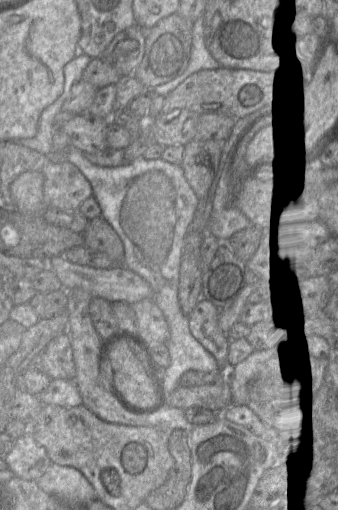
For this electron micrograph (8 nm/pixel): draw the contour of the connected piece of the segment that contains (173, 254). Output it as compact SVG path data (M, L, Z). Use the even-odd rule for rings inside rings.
M73 147L66 151L66 160L74 164L90 183L93 196L100 206L102 218L111 225L123 243L123 265L150 285L153 292L152 300L162 311L168 324L169 339L166 345L171 363L167 368L160 367L161 390L165 390L168 394L172 393L179 386L181 376L187 371L218 373L215 358L191 334L189 317L182 312L178 299L183 242L191 229L191 223L200 201L188 184L181 165L169 163L162 158L145 159L142 156L116 167L102 167L91 163L83 152Z

